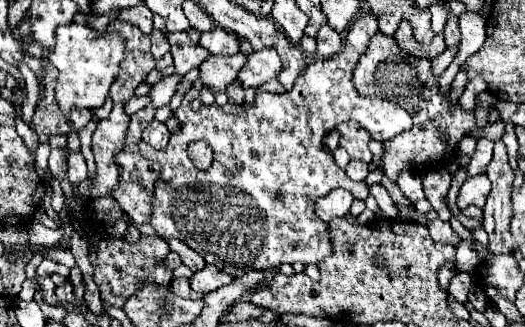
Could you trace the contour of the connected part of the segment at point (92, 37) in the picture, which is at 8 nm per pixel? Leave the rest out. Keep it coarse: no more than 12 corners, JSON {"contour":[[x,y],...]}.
{"contour":[[62,25],[46,59],[56,103],[98,109],[122,63],[124,41]]}

